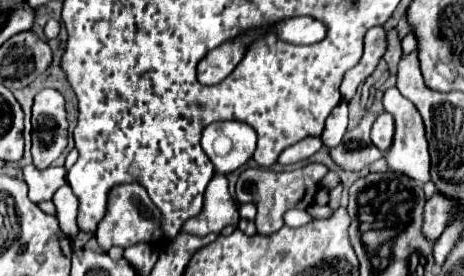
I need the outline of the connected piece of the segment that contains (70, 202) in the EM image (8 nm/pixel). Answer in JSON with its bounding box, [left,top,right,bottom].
[54,185,80,237]

